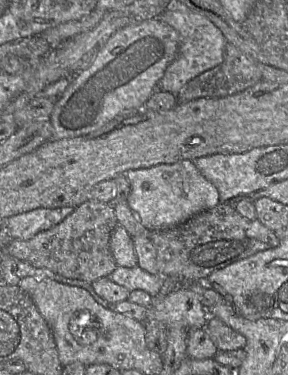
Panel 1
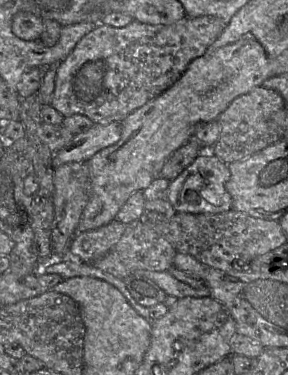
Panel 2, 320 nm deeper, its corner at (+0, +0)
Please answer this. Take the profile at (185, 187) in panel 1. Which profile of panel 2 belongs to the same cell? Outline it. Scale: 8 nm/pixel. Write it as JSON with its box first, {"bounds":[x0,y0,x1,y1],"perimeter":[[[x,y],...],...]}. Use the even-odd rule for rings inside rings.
{"bounds":[166,147,232,214],"perimeter":[[[203,147],[193,163],[170,181],[166,199],[176,212],[194,214],[226,212],[232,209],[232,198],[224,187],[229,178],[228,165]]]}

